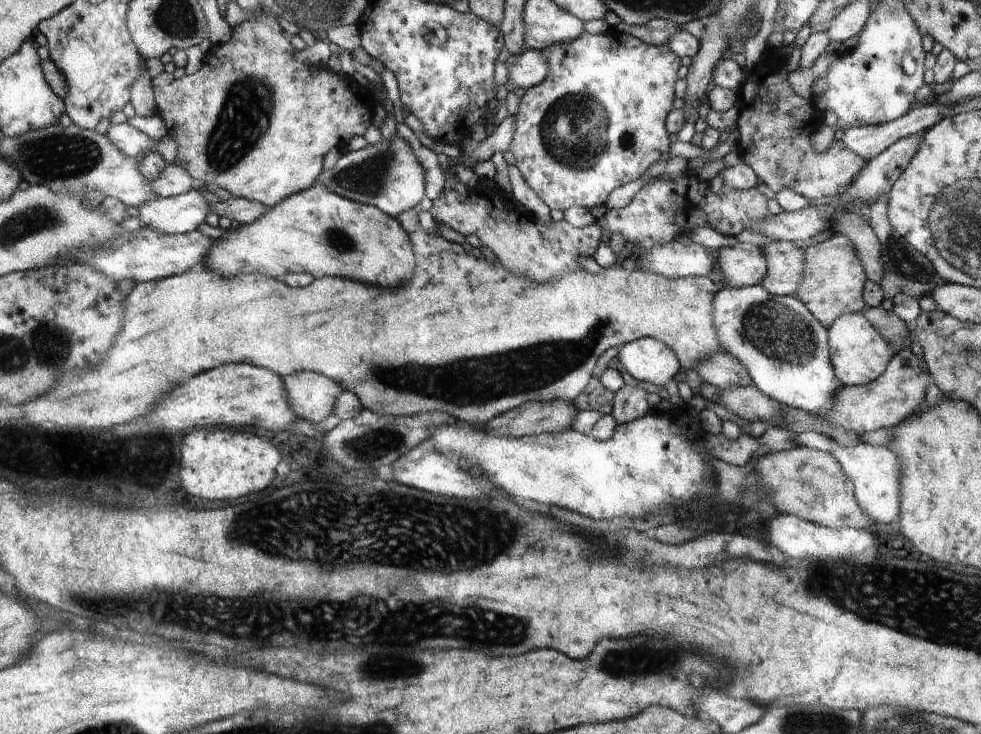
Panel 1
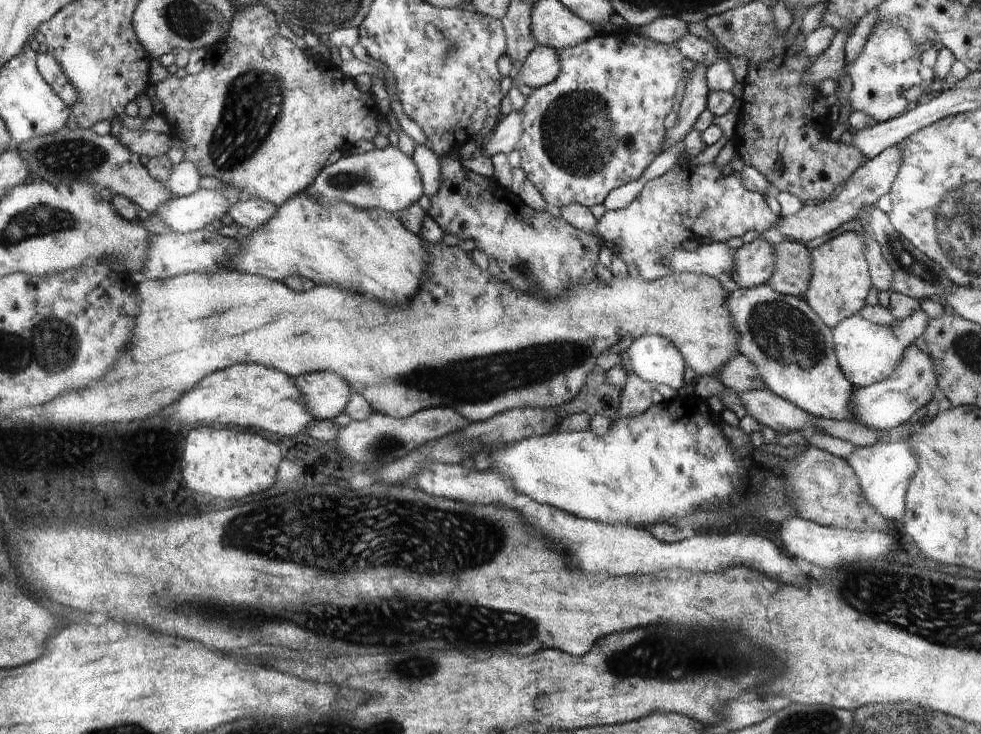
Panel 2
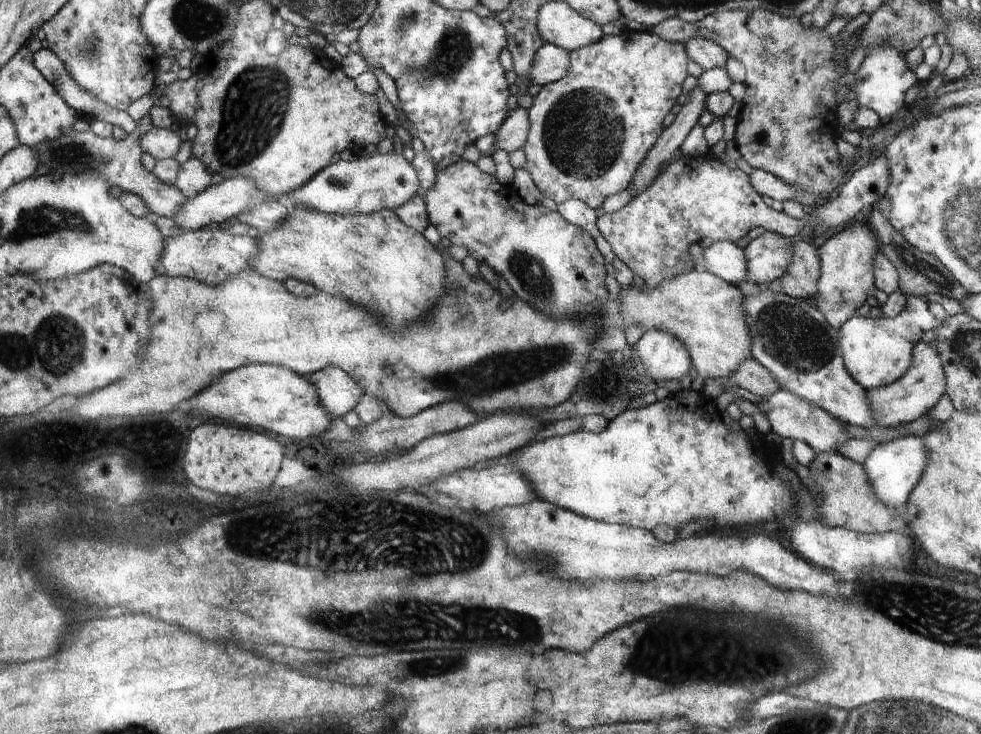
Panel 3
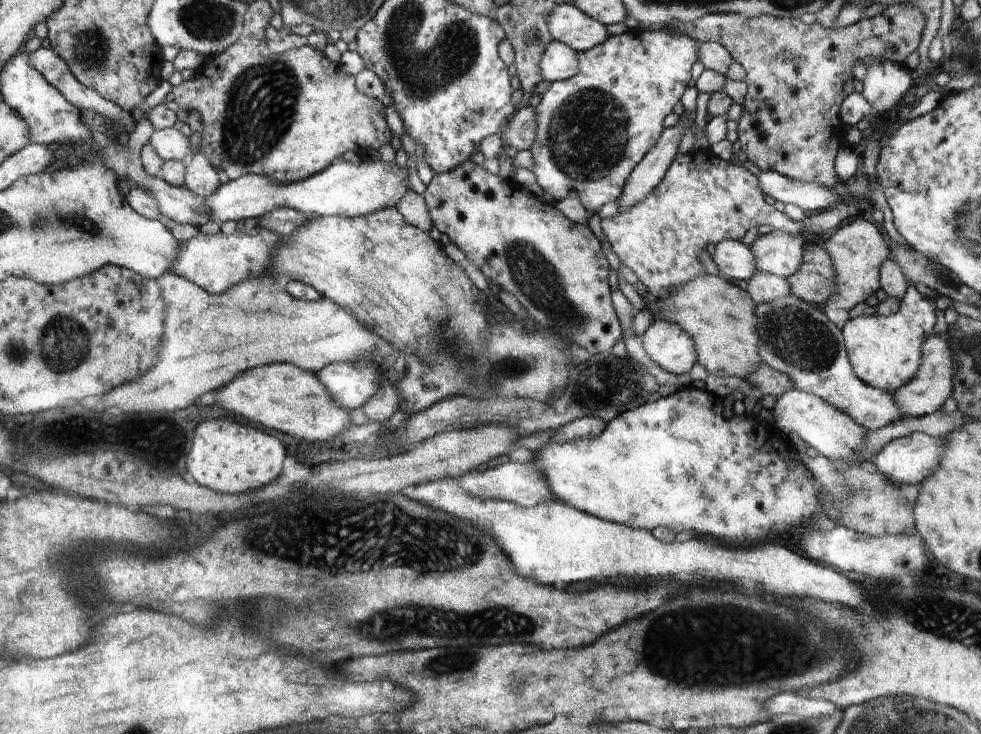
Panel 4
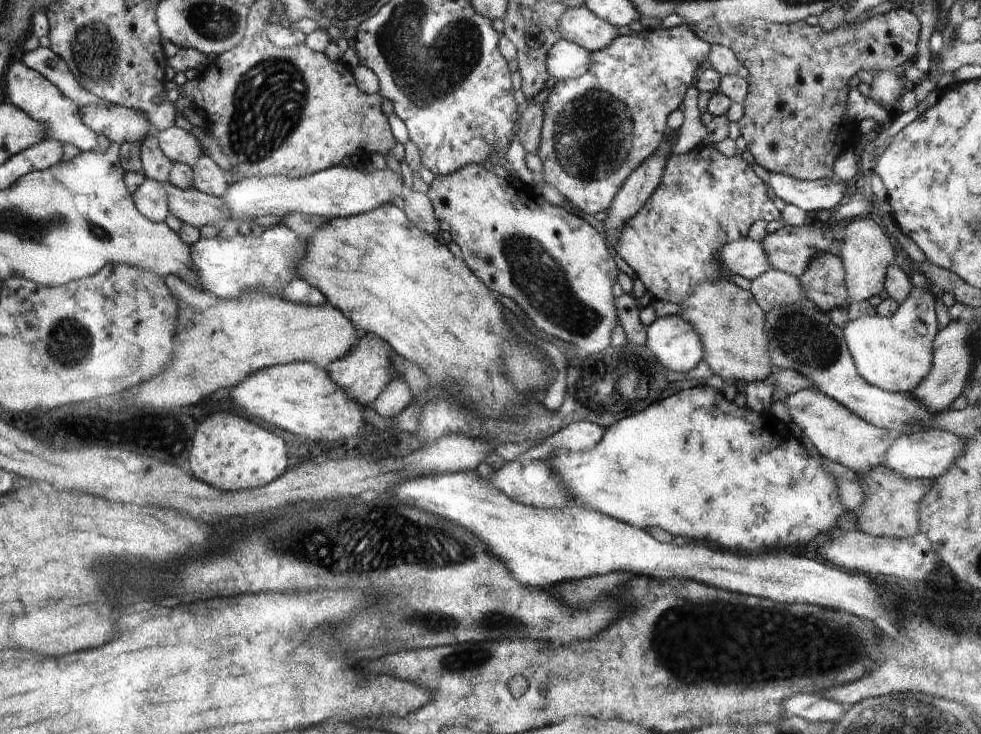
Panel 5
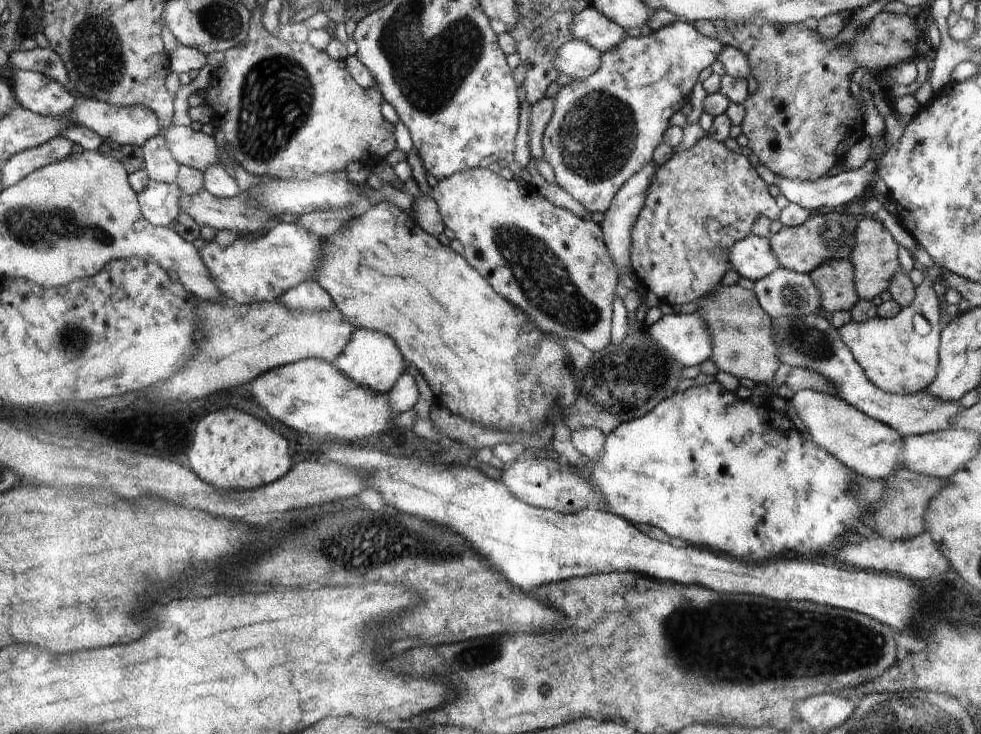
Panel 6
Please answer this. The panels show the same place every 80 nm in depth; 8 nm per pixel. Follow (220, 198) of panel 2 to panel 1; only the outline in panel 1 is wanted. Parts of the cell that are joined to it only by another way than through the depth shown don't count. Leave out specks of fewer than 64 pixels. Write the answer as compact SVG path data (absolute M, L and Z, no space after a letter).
M193 189L177 197L158 197L139 208L138 216L147 228L160 230L164 234L186 234L199 229L206 223L206 216L213 212L211 202L205 197L204 191Z

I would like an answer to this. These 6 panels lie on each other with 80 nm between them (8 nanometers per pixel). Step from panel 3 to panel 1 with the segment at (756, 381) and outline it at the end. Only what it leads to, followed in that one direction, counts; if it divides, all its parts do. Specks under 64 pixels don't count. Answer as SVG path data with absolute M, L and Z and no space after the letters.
M718 352L710 358L704 358L696 366L690 366L690 369L704 380L704 383L711 384L716 388L724 390L728 386L753 386L752 378L732 354Z

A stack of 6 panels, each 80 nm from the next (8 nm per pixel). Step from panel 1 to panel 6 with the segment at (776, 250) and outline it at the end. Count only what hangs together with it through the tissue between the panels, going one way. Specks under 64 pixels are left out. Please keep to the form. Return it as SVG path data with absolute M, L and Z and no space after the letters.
M832 259L822 263L808 276L815 282L821 294L821 312L830 316L837 311L849 311L854 308L859 299L855 287L854 265L848 259Z

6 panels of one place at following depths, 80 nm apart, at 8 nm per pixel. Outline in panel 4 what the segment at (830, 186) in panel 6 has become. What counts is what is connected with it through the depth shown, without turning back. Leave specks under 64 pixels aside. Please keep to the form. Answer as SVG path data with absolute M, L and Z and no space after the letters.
M775 170L762 171L758 176L758 180L760 188L764 190L772 200L780 200L780 202L783 202L785 205L792 203L807 214L815 214L832 209L836 207L840 201L840 196L836 194L832 187L825 187L823 184L818 184L817 182L807 183L794 180L793 178L778 174Z

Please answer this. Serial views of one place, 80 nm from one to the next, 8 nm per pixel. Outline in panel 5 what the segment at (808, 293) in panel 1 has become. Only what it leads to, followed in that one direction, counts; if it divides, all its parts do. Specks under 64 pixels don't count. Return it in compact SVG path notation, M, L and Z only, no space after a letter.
M859 216L851 219L843 228L840 236L841 244L836 249L836 255L842 259L845 270L845 283L848 300L838 309L832 309L828 314L831 321L844 330L849 321L849 306L854 301L868 301L872 296L880 294L885 289L887 268L894 264L895 247L890 243L890 237L885 227L873 216Z

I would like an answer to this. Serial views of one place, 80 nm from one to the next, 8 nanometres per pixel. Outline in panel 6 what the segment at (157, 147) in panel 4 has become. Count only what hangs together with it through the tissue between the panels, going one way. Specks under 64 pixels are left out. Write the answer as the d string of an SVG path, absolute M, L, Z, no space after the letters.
M175 125L163 130L166 146L173 152L180 165L186 165L201 171L205 171L213 165L222 165L220 162L220 150L214 141L214 136L202 131L193 131L190 127Z

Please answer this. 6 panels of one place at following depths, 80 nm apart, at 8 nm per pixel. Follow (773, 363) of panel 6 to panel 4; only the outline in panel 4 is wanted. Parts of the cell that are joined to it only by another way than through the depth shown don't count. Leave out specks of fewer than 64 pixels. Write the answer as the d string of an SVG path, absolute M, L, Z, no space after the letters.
M701 275L682 285L667 299L659 302L662 311L660 319L678 323L694 338L698 362L709 374L717 376L752 377L763 360L759 353L758 322L755 302L748 291L743 291L719 276Z

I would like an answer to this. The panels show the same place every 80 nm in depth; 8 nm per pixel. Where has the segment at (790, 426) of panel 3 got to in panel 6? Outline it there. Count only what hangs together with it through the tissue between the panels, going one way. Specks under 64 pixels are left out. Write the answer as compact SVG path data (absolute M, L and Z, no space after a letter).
M804 389L795 392L791 399L792 406L797 410L813 441L817 442L818 446L821 446L830 454L833 454L856 475L860 474L866 478L885 480L894 471L903 468L903 436L897 430L894 430L894 427L875 421L874 418L861 413L857 408L836 395Z

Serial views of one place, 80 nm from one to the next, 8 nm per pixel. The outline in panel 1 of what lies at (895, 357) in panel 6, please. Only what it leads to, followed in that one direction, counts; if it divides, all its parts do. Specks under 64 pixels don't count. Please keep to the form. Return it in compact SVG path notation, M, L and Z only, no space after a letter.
M862 313L842 314L827 329L828 352L834 376L846 386L868 385L886 370L894 351Z

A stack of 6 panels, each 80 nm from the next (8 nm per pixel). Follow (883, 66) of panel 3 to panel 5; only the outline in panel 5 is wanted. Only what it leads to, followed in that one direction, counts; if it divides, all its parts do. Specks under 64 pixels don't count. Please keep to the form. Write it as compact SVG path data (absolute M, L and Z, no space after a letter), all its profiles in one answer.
M900 70L877 71L874 76L870 85L872 100L886 108L895 106L900 94L908 87L900 76Z

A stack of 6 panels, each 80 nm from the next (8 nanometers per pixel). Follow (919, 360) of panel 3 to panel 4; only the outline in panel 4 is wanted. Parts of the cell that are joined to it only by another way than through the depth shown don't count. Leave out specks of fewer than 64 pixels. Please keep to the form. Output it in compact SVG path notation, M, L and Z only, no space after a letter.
M942 333L932 334L922 343L922 362L914 378L901 389L893 391L893 397L898 403L903 416L921 417L927 414L940 412L942 405L953 393L955 374L957 373L957 360L950 348L950 335Z

